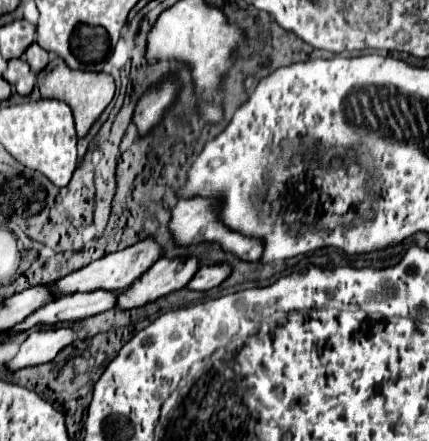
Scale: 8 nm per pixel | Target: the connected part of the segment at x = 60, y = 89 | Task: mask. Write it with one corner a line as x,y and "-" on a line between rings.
56,58
42,72
40,92
42,92
42,98
64,100
72,108
74,122
76,122
76,134
82,138
82,136
86,136
86,132
90,130
90,126
94,124
94,120
112,102
112,98
114,98
114,78
110,74
106,74
106,72
72,70
72,68
66,66
66,62
62,58

